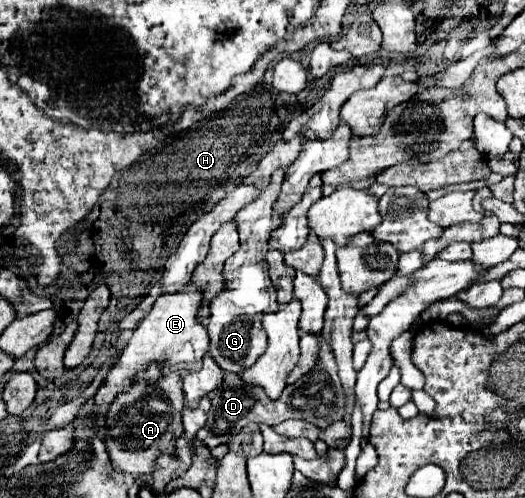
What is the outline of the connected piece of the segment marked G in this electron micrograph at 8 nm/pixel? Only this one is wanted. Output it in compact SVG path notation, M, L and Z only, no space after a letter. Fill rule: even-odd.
M283 169L275 171L271 183L259 193L259 197L255 201L247 203L247 207L243 207L237 213L235 221L237 221L241 249L231 259L227 259L225 269L223 269L225 289L209 305L211 307L211 315L207 317L207 321L209 321L207 329L209 329L209 337L211 337L209 355L217 361L217 365L221 369L233 371L239 375L265 353L267 335L261 325L263 313L273 313L279 309L277 293L267 275L265 253L267 253L267 241L269 241L271 231L277 229L283 219L273 209L273 205L279 197L279 191L281 191L283 177L285 177Z

